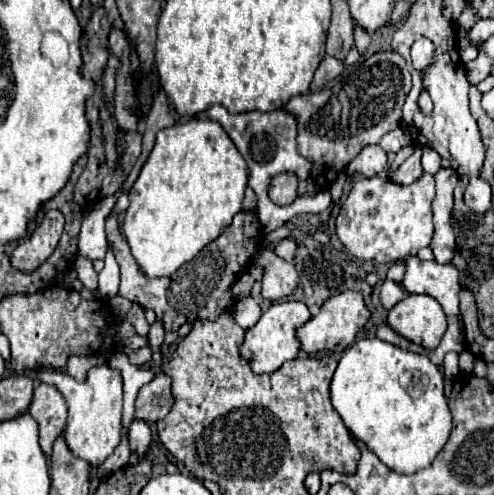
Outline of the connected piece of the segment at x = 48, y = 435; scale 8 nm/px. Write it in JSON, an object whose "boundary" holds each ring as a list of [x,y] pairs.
{"boundary":[[[47,383],[35,387],[33,403],[29,407],[31,417],[39,425],[39,445],[47,457],[51,457],[53,441],[63,433],[67,423],[67,403],[59,391]]]}

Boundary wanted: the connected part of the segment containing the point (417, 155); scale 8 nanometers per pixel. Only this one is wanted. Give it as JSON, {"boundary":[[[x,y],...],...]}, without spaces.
{"boundary":[[[417,147],[417,151],[415,151],[411,157],[407,157],[407,159],[395,169],[395,173],[391,175],[391,181],[399,183],[399,185],[409,185],[411,181],[419,179],[419,175],[423,173],[423,167],[421,167],[419,159],[421,159],[421,147]]]}

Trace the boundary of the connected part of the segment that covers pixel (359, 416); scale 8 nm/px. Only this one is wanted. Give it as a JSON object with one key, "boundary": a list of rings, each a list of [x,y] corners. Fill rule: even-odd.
{"boundary":[[[361,339],[345,349],[331,381],[331,401],[345,427],[387,467],[405,475],[429,467],[451,433],[451,413],[443,395],[443,373],[429,361],[427,355],[403,351],[381,339]]]}

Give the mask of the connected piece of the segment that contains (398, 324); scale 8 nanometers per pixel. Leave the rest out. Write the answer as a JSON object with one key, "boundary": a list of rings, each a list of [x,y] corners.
{"boundary":[[[407,295],[389,309],[387,321],[395,333],[423,345],[427,351],[433,351],[439,345],[447,329],[441,305],[429,295]]]}

